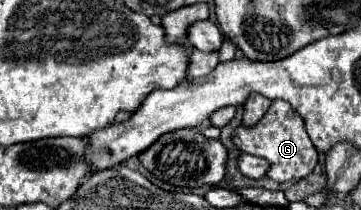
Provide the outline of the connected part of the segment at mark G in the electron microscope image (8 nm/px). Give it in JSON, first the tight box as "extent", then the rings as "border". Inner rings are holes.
{"extent":[232,100,318,182],"border":[[[272,100],[268,112],[262,116],[262,120],[254,128],[234,128],[232,130],[232,142],[240,152],[260,156],[268,160],[270,168],[266,176],[274,182],[288,182],[288,180],[302,180],[306,178],[314,166],[318,164],[318,152],[314,150],[314,144],[310,142],[304,122],[298,112],[286,102],[286,100]]]}

